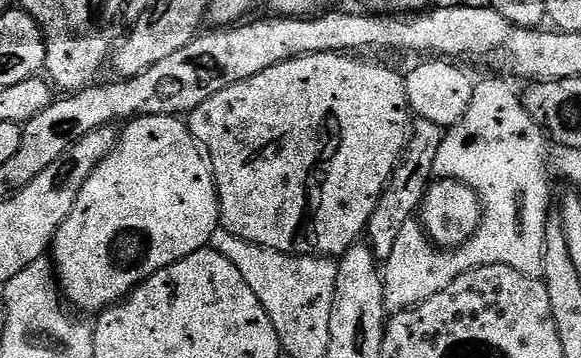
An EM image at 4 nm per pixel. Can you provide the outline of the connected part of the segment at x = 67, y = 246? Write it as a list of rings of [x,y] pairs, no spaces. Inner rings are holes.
[[[146,114],[132,118],[125,126],[128,127],[119,131],[116,147],[82,184],[70,216],[58,228],[50,247],[63,297],[77,311],[103,312],[115,306],[162,268],[205,249],[221,225],[220,197],[216,194],[212,167],[187,125],[170,114]]]

